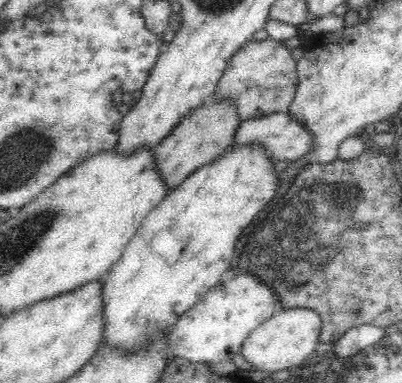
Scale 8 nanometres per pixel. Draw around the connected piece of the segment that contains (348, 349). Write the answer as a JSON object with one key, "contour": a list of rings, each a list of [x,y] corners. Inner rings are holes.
{"contour":[[[372,323],[350,327],[335,340],[335,353],[338,363],[357,355],[364,347],[378,344],[386,337],[386,330]]]}

